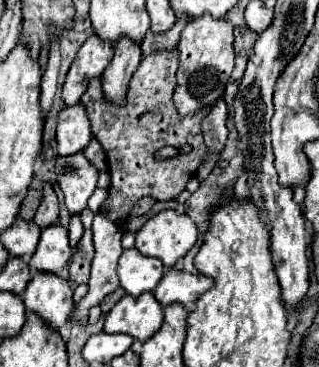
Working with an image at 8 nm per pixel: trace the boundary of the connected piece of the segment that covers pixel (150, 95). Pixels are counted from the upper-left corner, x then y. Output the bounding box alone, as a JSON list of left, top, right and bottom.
[81,49,211,223]

